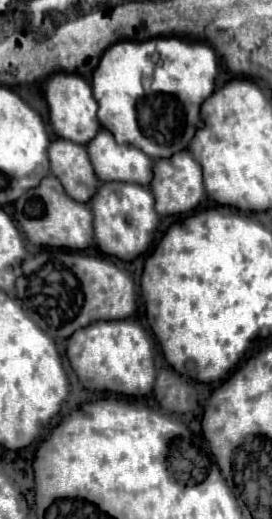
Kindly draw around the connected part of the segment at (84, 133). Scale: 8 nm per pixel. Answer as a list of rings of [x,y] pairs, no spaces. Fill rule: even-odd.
[[[57,73],[49,77],[49,81],[45,83],[45,91],[47,91],[47,103],[49,103],[49,121],[51,121],[53,131],[59,137],[69,139],[79,145],[87,145],[101,131],[101,123],[97,119],[99,105],[93,99],[91,85],[81,75]]]

